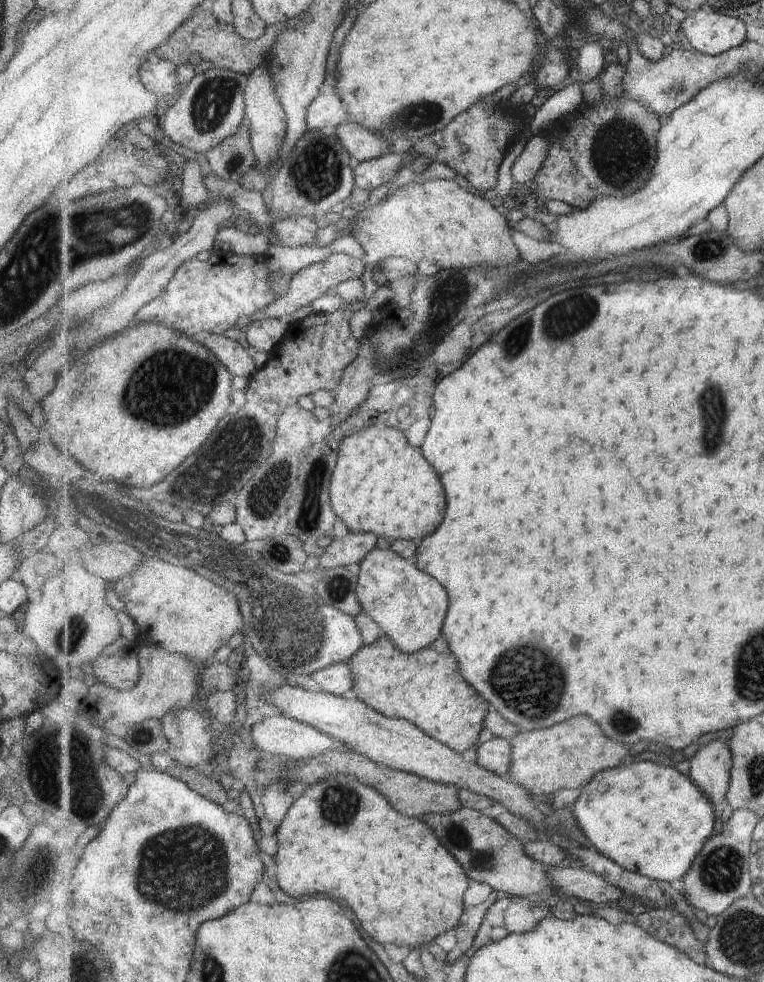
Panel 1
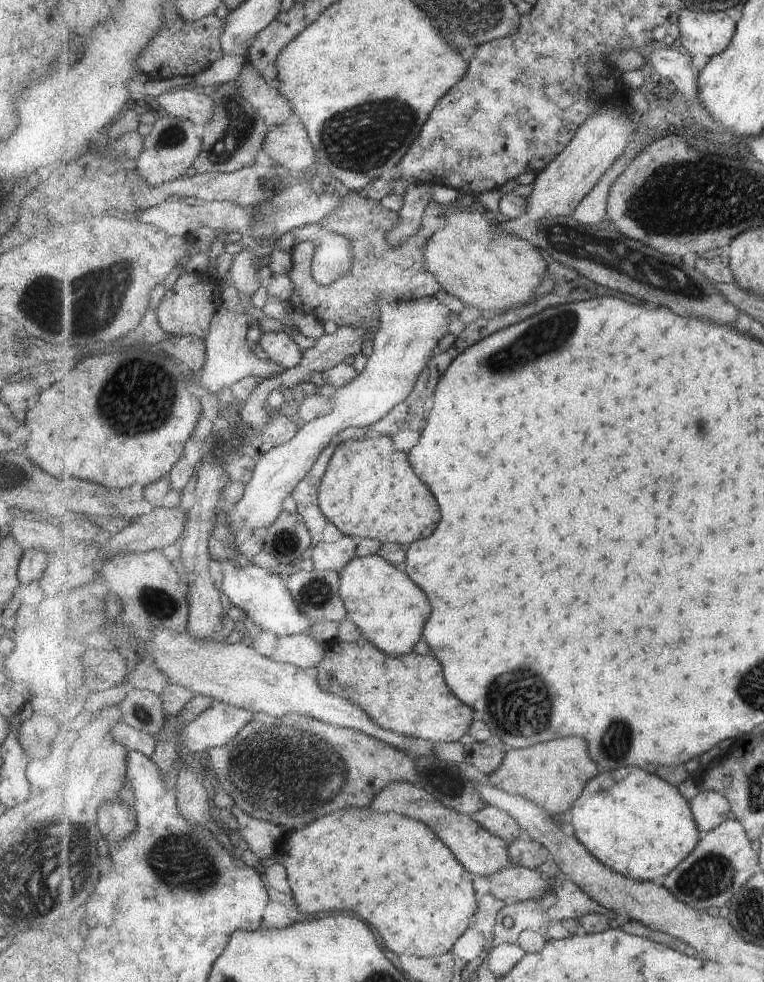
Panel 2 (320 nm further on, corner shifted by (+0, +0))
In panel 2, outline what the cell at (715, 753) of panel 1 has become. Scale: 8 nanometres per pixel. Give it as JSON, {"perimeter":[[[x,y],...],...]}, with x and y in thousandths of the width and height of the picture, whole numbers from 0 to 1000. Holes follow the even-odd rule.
{"perimeter":[[[918,805],[903,816],[910,837],[918,849],[925,849],[954,833],[957,818],[950,811],[933,805]]]}

